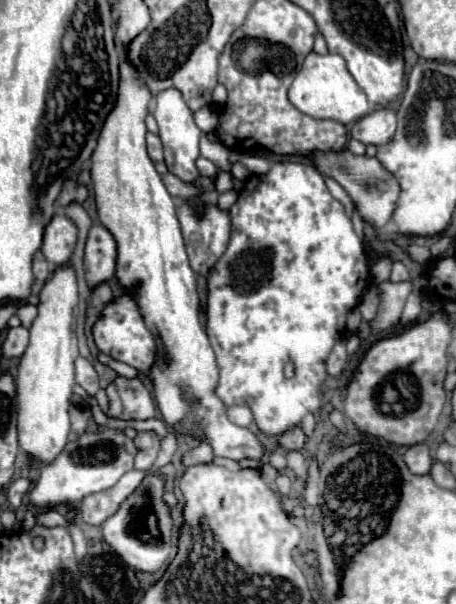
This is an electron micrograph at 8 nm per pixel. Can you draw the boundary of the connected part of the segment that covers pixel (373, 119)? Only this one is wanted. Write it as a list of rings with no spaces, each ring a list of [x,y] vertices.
[[[374,110],[368,116],[360,118],[352,130],[350,136],[356,138],[362,144],[386,144],[392,138],[392,132],[396,130],[396,112],[394,110]]]

